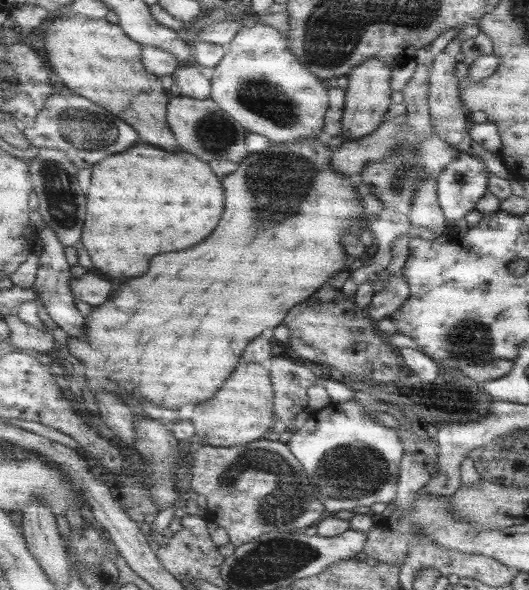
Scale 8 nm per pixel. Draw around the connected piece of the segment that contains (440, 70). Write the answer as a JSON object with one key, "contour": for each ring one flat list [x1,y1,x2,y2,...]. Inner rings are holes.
{"contour":[[439,51,439,55,433,57,431,61,431,71,429,71,429,85,431,85,431,91,429,91,429,105,431,105,431,117,433,117,433,125,435,125,435,131,439,135,439,139,443,139,447,145,455,147,457,151,461,153,467,153,469,147,473,145,471,139,469,139,469,133,467,133,467,123,469,123,469,113,463,109,461,105,461,99,459,99,459,81,457,79,457,63,455,57,449,57,443,51]]}

